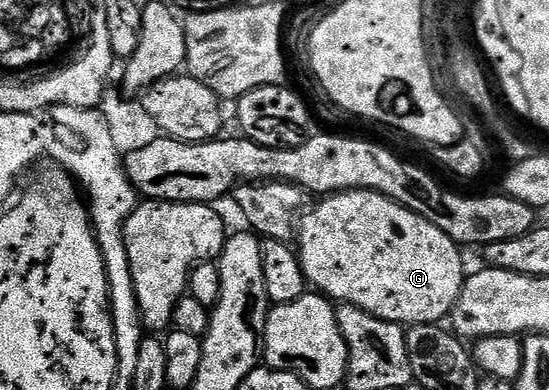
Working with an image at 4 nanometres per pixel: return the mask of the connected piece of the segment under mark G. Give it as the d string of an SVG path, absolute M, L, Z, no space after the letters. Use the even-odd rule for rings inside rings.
M358 188L353 192L335 192L318 204L321 204L318 208L310 207L300 217L295 237L303 274L310 285L318 284L322 288L318 289L330 301L354 304L375 318L402 326L435 324L452 313L465 285L467 271L461 261L462 249L450 236L443 234L439 226L407 210L389 196Z

